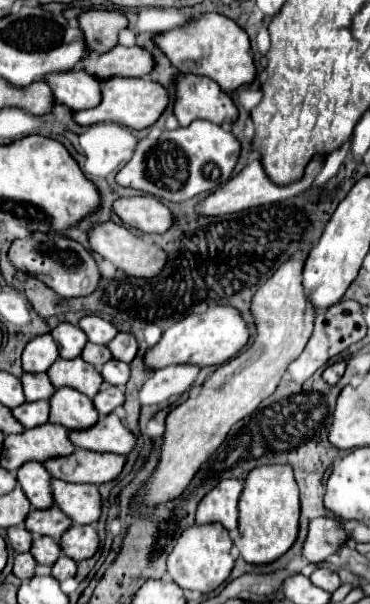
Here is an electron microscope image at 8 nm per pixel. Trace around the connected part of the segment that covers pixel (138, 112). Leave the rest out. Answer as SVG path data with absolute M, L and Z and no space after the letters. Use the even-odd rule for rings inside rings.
M112 77L108 81L102 81L102 103L98 107L78 111L74 113L74 121L78 125L94 125L102 121L112 121L126 125L130 129L146 129L158 121L158 117L164 113L164 109L170 103L168 91L150 79L130 79L130 77Z

